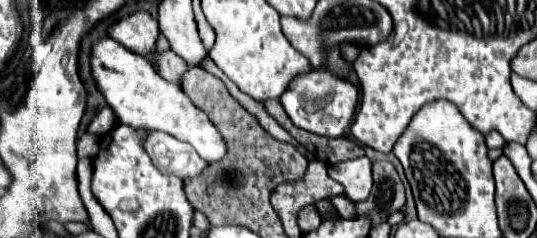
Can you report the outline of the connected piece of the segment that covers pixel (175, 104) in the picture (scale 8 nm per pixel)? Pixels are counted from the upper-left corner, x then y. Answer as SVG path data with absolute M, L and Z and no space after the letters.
M101 39L93 47L91 69L97 87L123 125L129 125L133 129L165 131L179 141L187 141L207 163L217 163L229 153L225 139L209 121L207 113L197 109L179 85L165 81L157 71L153 71L147 57L125 49L113 39Z

